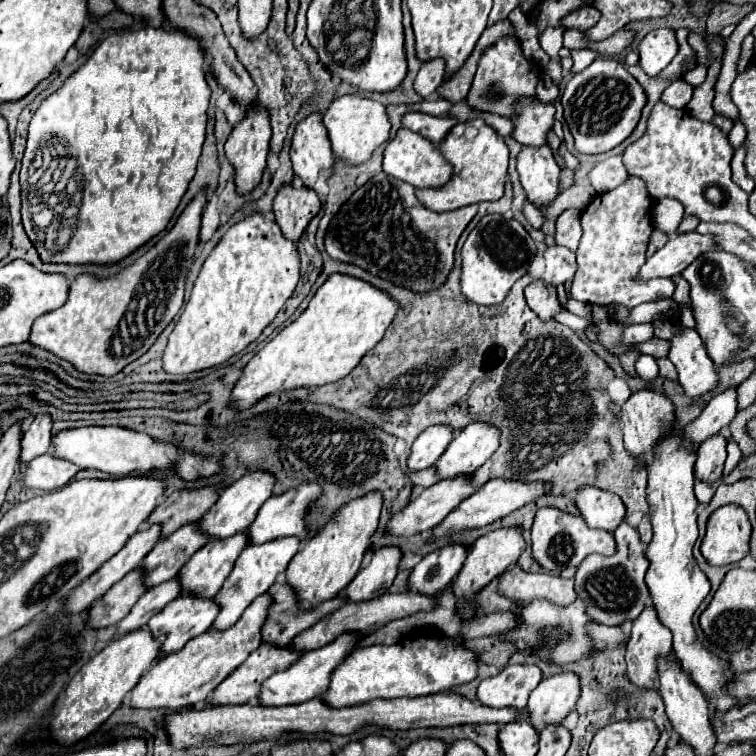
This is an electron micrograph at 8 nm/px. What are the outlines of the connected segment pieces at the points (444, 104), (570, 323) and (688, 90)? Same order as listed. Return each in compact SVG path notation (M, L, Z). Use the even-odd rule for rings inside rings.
M434 99L434 100L423 100L420 101L418 103L422 103L422 109L420 109L419 112L423 112L423 113L427 113L430 115L434 115L434 116L447 116L449 115L451 109L452 109L452 103L450 103L449 101L445 100L445 99Z
M562 311L554 317L554 320L562 323L578 333L582 333L585 328L588 326L588 322L575 314L570 313L569 311Z
M684 79L672 81L670 87L662 93L662 101L676 107L676 109L684 109L688 105L690 97L692 97L692 85L686 83Z

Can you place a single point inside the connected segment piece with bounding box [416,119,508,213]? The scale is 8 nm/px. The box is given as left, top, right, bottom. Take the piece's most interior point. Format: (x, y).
(479, 165)

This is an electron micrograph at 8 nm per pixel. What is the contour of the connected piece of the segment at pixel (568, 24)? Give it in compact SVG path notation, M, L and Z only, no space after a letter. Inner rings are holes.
M586 5L586 7L580 7L580 9L572 11L568 17L564 17L562 25L564 25L566 29L586 31L586 29L594 27L596 21L600 21L600 11L594 9L592 5Z

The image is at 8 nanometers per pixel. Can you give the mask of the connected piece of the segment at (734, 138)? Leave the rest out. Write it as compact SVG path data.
M738 117L738 119L734 121L734 127L732 127L732 130L728 134L730 144L732 145L732 147L734 147L735 151L744 142L745 137L746 137L746 128L744 126L744 123L740 121L740 117Z

